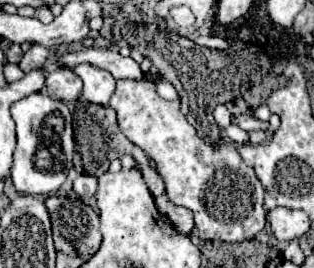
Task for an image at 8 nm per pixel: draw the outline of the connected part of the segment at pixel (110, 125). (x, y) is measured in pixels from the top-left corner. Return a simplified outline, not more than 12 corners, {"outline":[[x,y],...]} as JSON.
{"outline":[[83,98],[73,110],[75,150],[91,176],[117,156],[139,160],[153,196],[165,192],[141,148],[117,128],[115,110]]}

